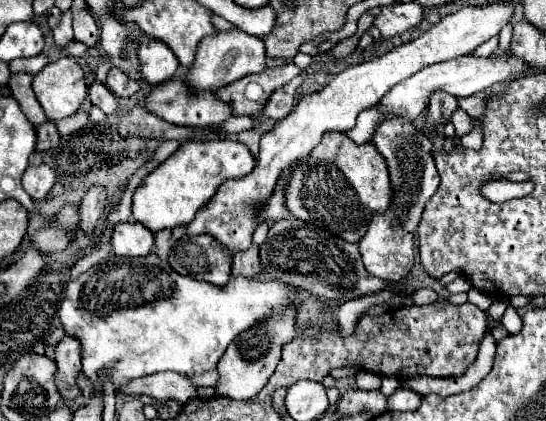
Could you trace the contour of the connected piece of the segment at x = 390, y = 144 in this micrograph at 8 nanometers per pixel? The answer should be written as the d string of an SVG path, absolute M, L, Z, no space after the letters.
M400 118L384 120L372 138L378 152L386 158L392 178L392 204L386 214L374 214L368 232L358 242L366 270L386 282L402 280L414 264L414 232L420 222L420 214L430 196L438 190L440 176L432 158L432 140L428 134L414 128L412 122Z

